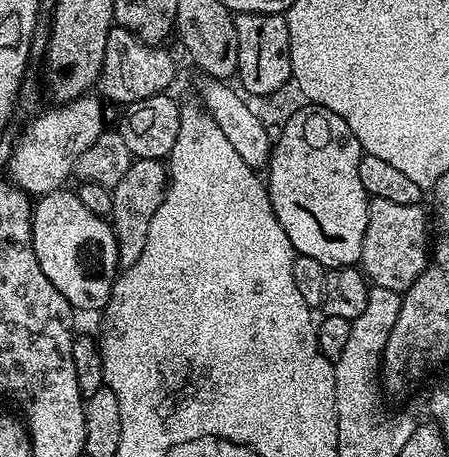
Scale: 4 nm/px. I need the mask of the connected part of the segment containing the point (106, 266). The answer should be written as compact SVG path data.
M70 189L41 196L33 209L32 245L36 261L40 261L40 269L44 269L44 277L48 277L79 312L101 312L120 274L118 238L114 236L109 218L88 213L88 209L80 205L78 194Z

